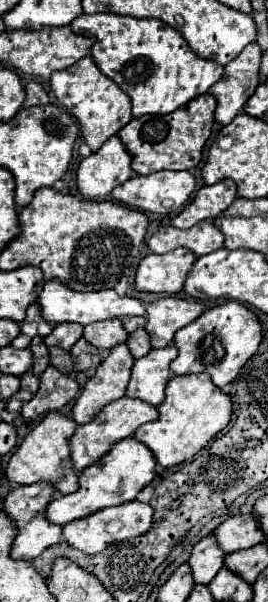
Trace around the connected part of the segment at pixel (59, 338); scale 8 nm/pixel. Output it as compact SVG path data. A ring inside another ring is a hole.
M60 323L54 327L54 331L44 337L44 343L48 347L62 347L62 349L70 349L84 333L84 327L78 323Z

